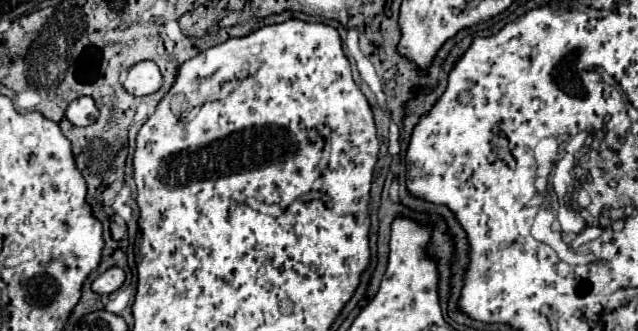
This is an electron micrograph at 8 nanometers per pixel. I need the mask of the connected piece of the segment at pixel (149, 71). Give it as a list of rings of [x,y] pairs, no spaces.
[[[143,60],[143,62],[137,62],[135,66],[131,66],[127,70],[123,86],[129,94],[145,96],[145,94],[159,90],[161,82],[163,82],[163,78],[161,78],[157,64],[151,62],[151,60]]]

